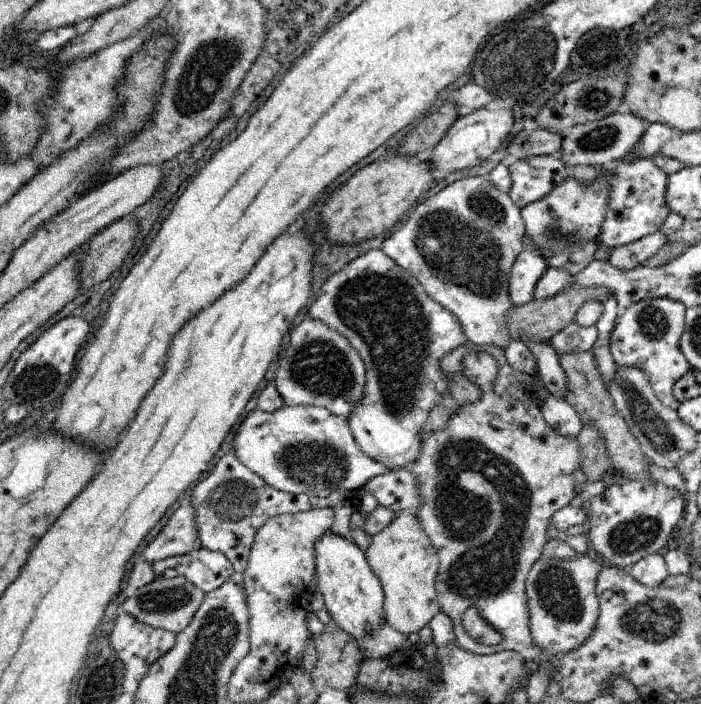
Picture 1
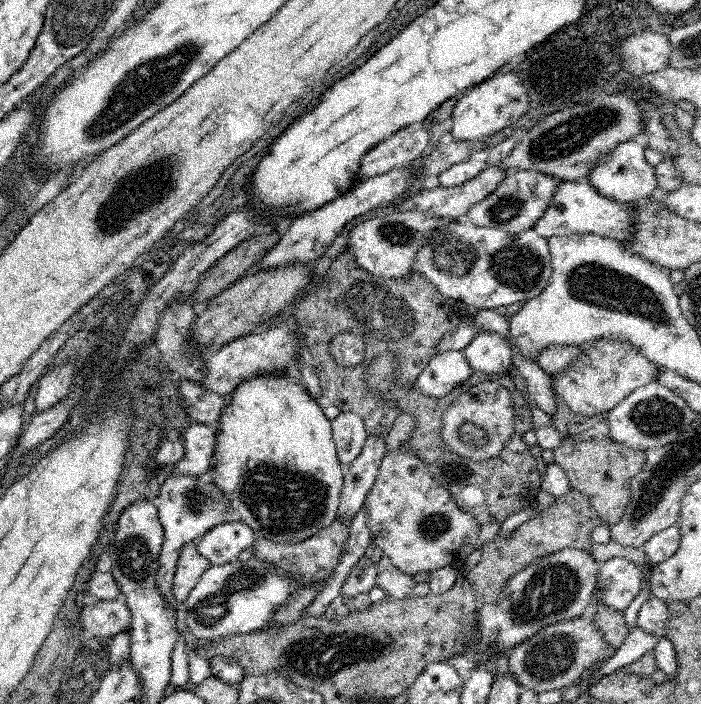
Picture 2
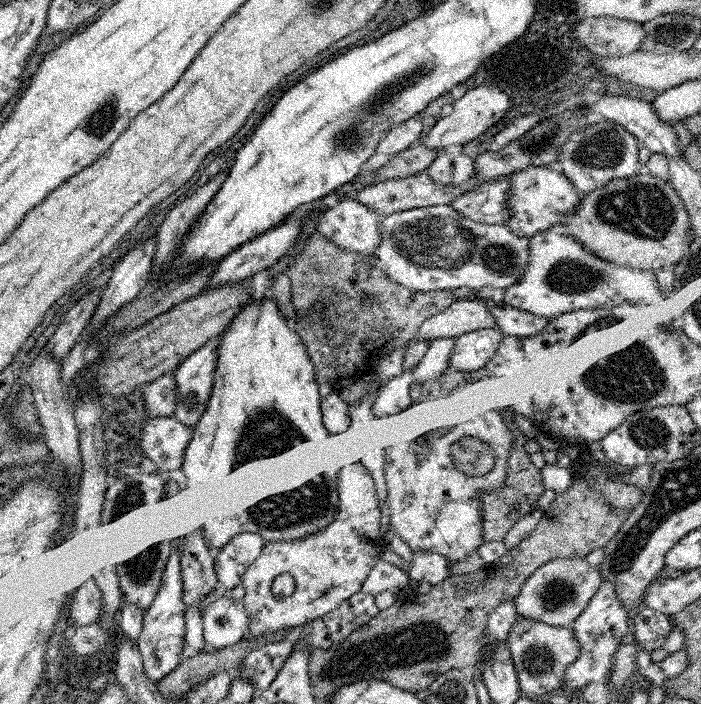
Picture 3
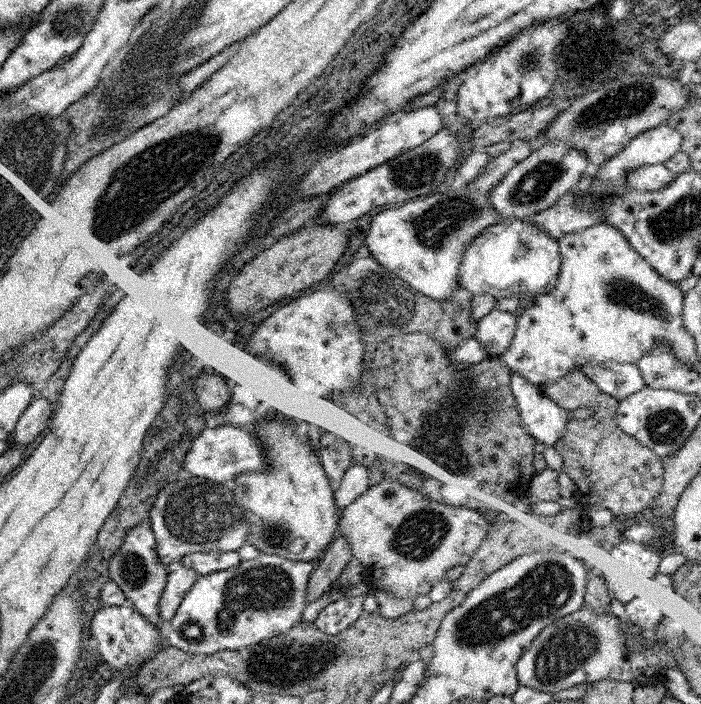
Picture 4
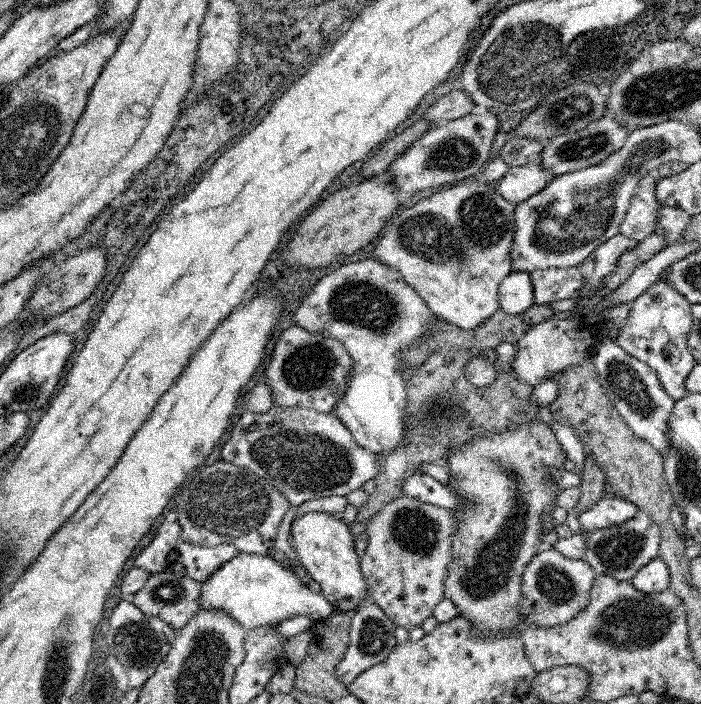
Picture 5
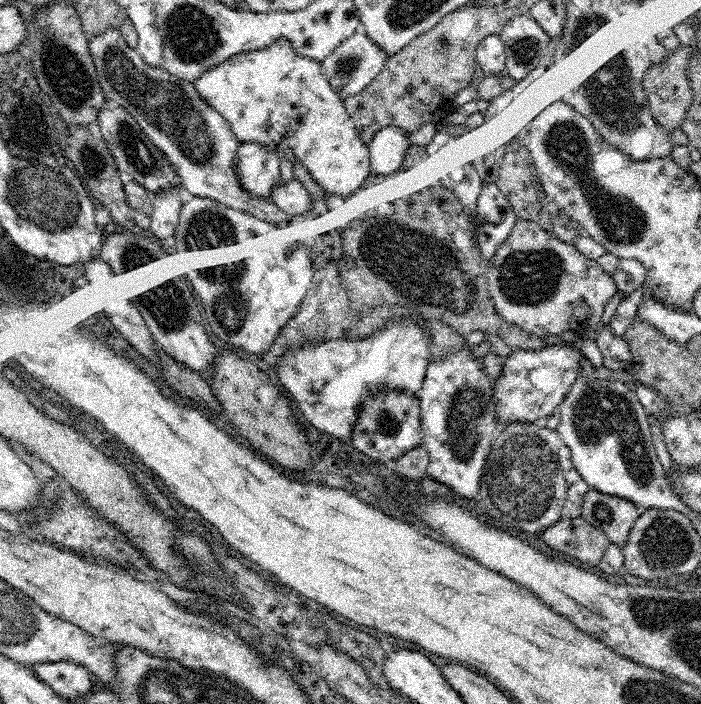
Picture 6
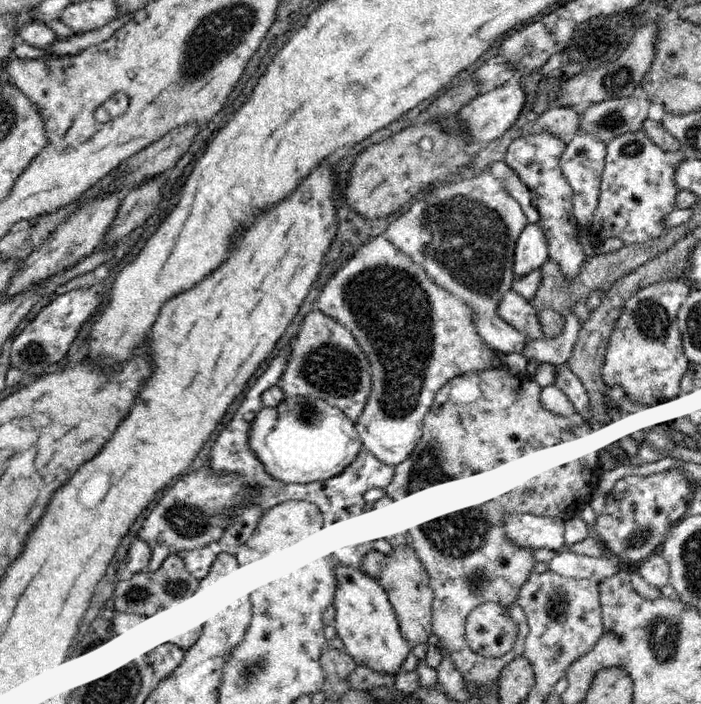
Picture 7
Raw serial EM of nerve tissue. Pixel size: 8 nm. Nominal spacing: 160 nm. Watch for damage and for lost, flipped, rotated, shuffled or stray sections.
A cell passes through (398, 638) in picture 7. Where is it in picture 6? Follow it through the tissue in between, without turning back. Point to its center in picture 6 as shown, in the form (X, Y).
(534, 383)

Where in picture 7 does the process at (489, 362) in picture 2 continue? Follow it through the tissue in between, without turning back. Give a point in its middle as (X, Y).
(532, 253)

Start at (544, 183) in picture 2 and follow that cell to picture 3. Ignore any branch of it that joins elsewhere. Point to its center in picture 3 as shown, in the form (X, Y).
(487, 204)

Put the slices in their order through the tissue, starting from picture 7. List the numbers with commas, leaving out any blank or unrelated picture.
7, 1, 5, 6, 4, 2, 3

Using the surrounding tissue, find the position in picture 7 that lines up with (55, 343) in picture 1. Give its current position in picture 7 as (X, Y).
(47, 326)

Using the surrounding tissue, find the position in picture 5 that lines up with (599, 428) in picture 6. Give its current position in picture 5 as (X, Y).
(260, 588)

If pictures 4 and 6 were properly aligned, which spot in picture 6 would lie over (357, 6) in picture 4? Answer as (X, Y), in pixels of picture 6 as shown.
(18, 394)

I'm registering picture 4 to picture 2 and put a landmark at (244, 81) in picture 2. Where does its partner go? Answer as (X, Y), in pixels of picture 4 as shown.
(248, 75)

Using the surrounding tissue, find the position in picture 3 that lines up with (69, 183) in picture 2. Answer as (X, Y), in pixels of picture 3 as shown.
(63, 170)

